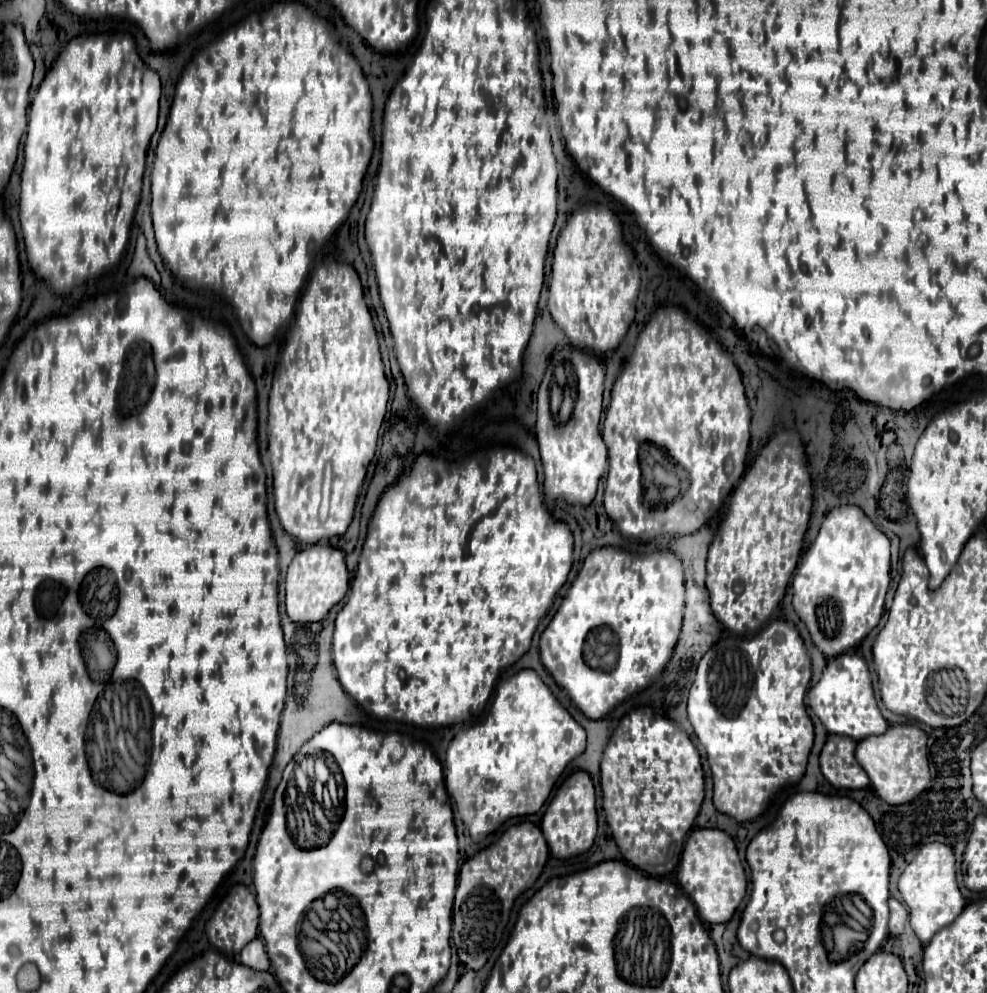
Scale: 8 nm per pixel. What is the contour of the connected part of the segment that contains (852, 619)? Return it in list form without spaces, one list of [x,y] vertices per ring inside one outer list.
[[[856,505],[832,509],[814,543],[802,555],[794,575],[794,611],[806,625],[812,643],[826,655],[846,653],[878,625],[890,585],[890,539],[874,527]]]

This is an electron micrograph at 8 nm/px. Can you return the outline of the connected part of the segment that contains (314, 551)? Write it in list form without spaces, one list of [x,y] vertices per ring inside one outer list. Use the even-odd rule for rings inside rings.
[[[312,545],[296,553],[286,575],[286,613],[292,623],[322,621],[328,611],[338,605],[348,593],[348,569],[342,551],[330,545]]]

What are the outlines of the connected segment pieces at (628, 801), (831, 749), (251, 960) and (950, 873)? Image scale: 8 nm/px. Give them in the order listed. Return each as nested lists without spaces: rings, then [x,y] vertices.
[[[650,709],[628,713],[606,745],[600,785],[606,822],[622,857],[652,877],[672,873],[704,799],[700,753],[690,737]]]
[[[828,737],[820,753],[820,771],[836,789],[866,789],[870,785],[858,761],[854,761],[854,741]]]
[[[260,937],[250,941],[250,945],[246,945],[246,949],[242,949],[240,963],[254,969],[254,971],[268,971],[270,969],[270,961],[266,957],[266,951],[264,951]]]
[[[924,845],[916,859],[900,875],[898,891],[902,893],[902,899],[910,909],[910,925],[922,945],[928,945],[930,939],[942,927],[950,925],[966,907],[966,901],[962,899],[956,883],[954,863],[954,853],[948,845]]]

